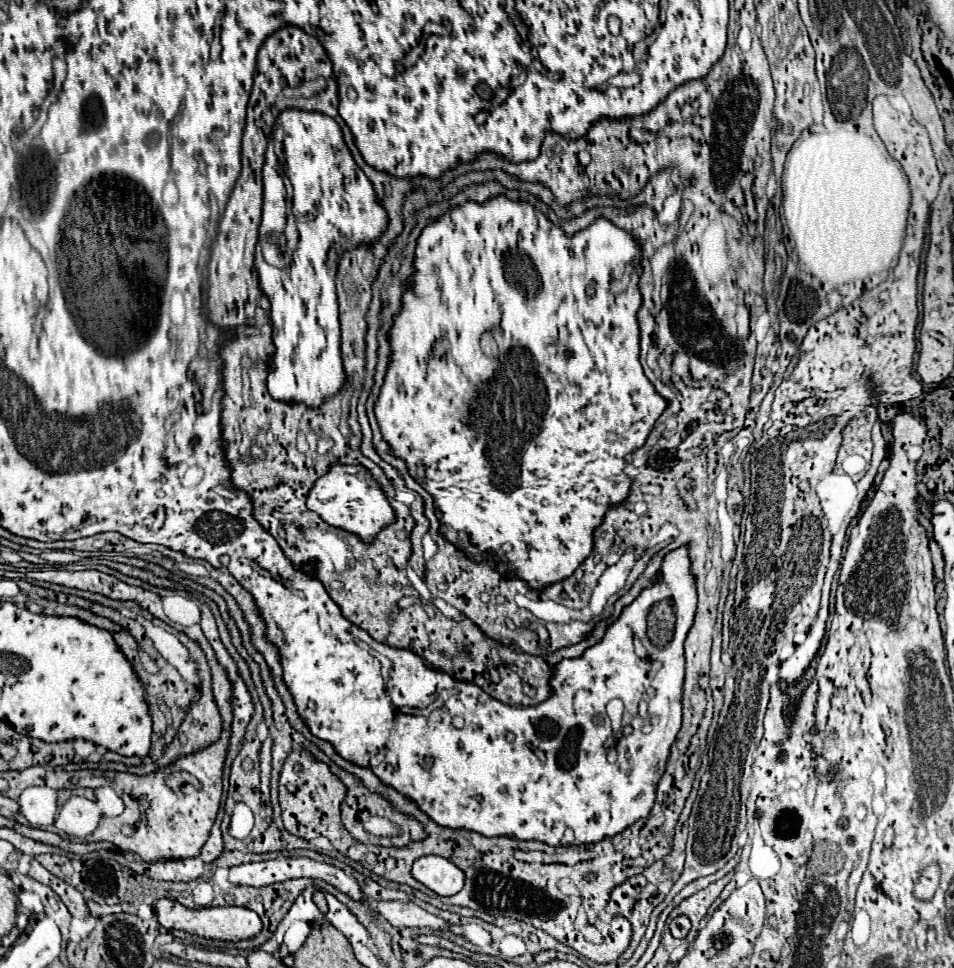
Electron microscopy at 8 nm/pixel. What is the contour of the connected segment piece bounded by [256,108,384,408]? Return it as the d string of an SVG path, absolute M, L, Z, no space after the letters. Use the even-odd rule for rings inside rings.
M290 108L280 112L278 122L284 128L284 172L294 188L292 212L298 226L298 246L290 268L256 262L260 286L272 304L272 338L276 344L267 388L276 400L296 400L316 408L344 384L334 286L340 248L348 250L374 242L384 228L384 208L376 204L370 180L348 154L342 130L330 116Z

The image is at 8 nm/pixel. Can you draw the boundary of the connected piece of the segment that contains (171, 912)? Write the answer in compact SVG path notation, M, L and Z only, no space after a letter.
M160 898L154 904L158 922L164 928L174 928L174 930L184 930L202 938L216 938L216 940L246 940L254 938L262 928L260 928L260 918L256 912L250 908L238 908L238 906L222 906L222 908L186 908L176 900L170 898Z

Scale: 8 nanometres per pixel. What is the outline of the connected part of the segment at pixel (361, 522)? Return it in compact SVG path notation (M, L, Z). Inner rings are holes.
M335 464L332 470L340 472L336 472L336 478L322 477L314 484L314 490L310 490L310 494L308 494L308 508L318 512L324 522L346 528L346 530L356 530L352 534L360 536L362 540L372 540L372 536L376 536L376 532L380 528L384 528L384 524L392 522L392 508L390 508L384 492L378 488L378 484L368 486L368 480L358 475L358 470L360 471L361 468L361 465ZM345 470L350 470L350 472L346 473Z

